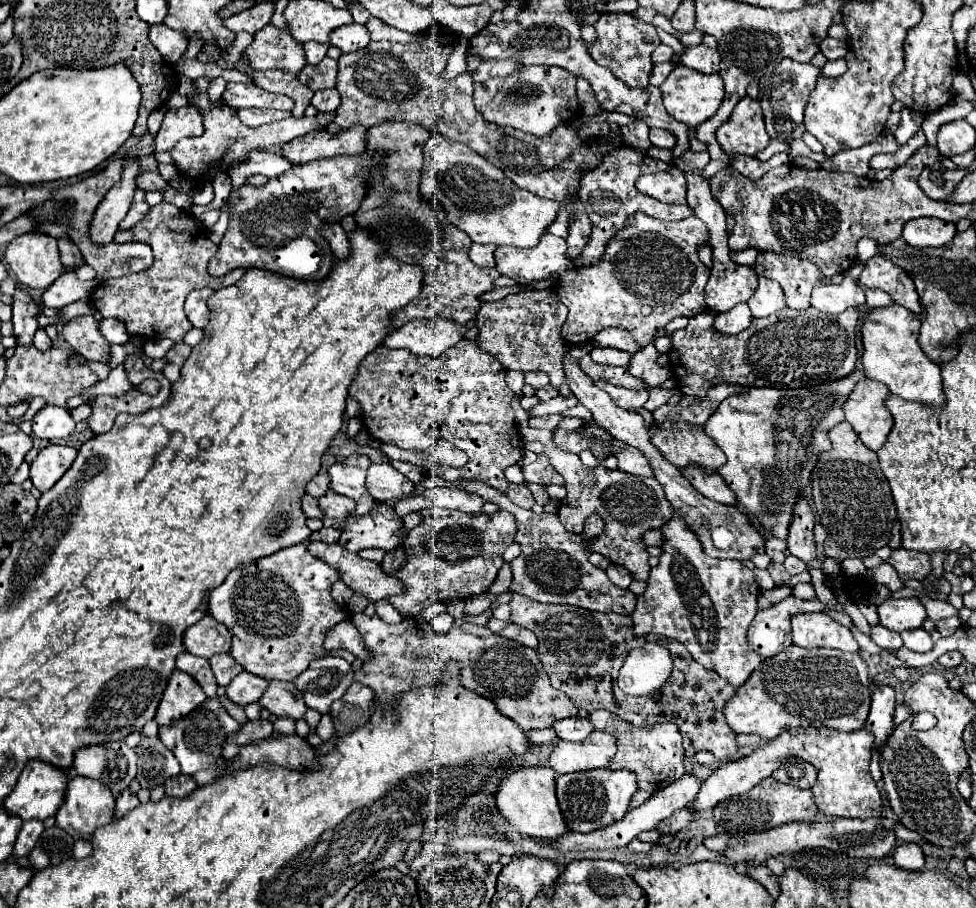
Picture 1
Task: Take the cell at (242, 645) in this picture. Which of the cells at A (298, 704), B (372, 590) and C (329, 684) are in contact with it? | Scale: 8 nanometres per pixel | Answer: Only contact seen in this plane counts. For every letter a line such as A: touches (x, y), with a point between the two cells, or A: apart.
A: touches (281, 679)
B: touches (321, 560)
C: touches (308, 666)

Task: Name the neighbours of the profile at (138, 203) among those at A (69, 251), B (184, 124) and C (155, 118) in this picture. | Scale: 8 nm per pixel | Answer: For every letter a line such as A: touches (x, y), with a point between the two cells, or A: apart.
A: apart
B: apart
C: apart

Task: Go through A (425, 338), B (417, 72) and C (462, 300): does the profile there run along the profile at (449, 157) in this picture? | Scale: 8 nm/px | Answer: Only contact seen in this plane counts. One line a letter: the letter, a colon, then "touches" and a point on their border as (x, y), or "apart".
A: apart
B: touches (469, 147)
C: touches (463, 231)

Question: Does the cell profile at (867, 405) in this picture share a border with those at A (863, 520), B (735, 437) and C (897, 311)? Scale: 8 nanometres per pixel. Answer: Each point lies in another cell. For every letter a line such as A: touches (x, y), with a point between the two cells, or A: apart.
A: touches (859, 438)
B: touches (848, 397)
C: touches (879, 382)

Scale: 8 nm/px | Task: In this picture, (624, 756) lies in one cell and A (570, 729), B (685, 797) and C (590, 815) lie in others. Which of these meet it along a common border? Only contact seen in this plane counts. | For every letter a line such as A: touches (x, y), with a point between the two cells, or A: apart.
A: touches (592, 722)
B: touches (669, 784)
C: touches (628, 770)

